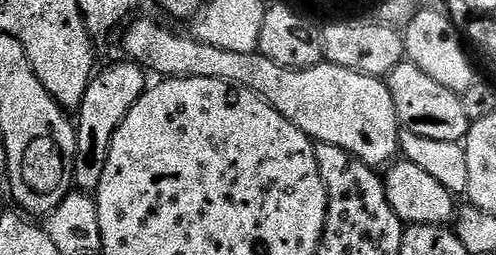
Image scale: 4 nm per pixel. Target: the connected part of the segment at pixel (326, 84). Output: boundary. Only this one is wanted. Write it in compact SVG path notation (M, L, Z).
M136 19L124 28L125 51L146 72L153 74L154 71L157 77L166 79L211 77L249 88L314 142L347 149L374 169L396 158L401 126L388 84L378 76L355 73L324 61L307 70L292 70L277 65L260 51L234 53L207 45L189 33L176 35L171 28L153 19Z

